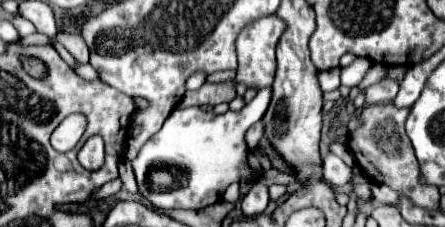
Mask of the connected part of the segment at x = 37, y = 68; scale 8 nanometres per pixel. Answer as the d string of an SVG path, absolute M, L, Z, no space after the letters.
M25 57L23 59L23 67L25 71L35 77L35 79L43 79L47 75L47 69L45 69L45 63L41 59L35 59L35 57Z

